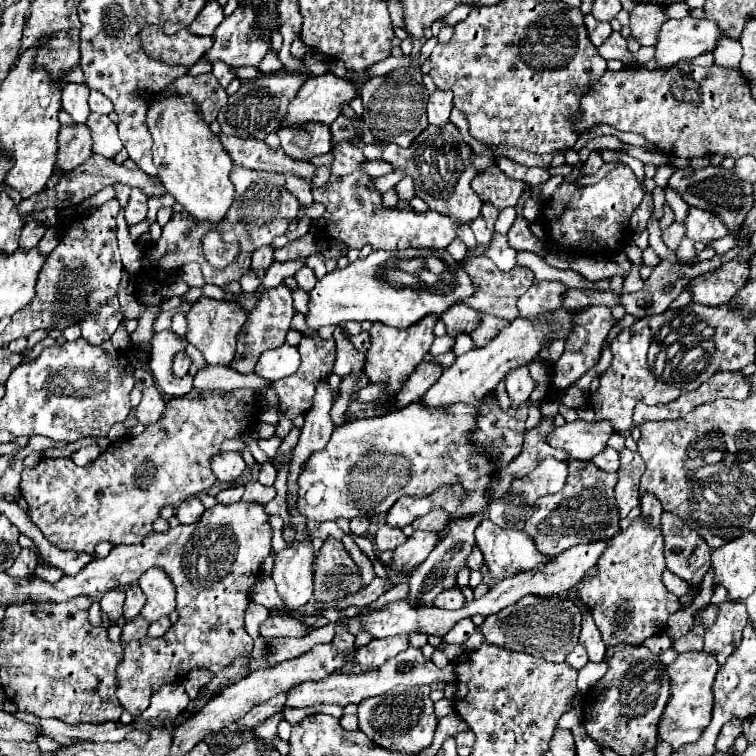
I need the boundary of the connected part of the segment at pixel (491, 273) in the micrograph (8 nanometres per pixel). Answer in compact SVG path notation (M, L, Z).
M489 257L467 259L465 265L467 265L467 273L473 277L473 281L477 285L477 295L467 299L467 305L485 313L485 315L497 315L497 317L503 317L507 321L517 319L519 317L517 299L533 285L533 281L535 281L533 271L529 271L525 267L515 267L513 271L499 271Z

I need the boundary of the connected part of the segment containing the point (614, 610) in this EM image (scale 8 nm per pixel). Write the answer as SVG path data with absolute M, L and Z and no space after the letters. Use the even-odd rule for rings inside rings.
M639 517L625 531L619 531L617 537L607 543L607 549L597 561L599 573L579 583L577 589L581 601L591 611L605 645L643 645L647 637L665 629L667 617L681 609L681 605L679 597L669 593L661 581L665 571L661 531L649 527L643 517Z

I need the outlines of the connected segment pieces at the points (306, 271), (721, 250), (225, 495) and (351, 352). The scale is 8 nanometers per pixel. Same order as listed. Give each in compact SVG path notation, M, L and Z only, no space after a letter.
M303 267L303 269L299 269L299 271L295 273L295 279L297 279L299 287L306 292L311 291L311 289L313 289L313 285L317 283L317 279L315 279L315 273L313 273L309 267Z
M732 234L717 240L713 240L707 244L708 247L713 247L718 254L724 254L735 247L735 239Z
M237 485L237 487L223 489L223 491L217 495L217 501L219 501L219 503L225 503L225 505L233 505L233 503L239 503L239 501L241 501L241 495L243 495L243 487Z
M335 327L333 331L333 339L337 343L337 361L333 373L345 377L351 371L361 371L365 367L365 355L353 347L353 343L341 333L339 327Z

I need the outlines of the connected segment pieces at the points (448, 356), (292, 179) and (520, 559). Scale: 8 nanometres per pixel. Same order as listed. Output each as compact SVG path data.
M453 351L446 352L444 354L433 356L430 353L427 353L424 357L424 361L435 362L446 369L450 367L455 362L456 356Z
M287 175L287 189L301 201L303 207L309 207L313 203L313 197L311 197L311 181L299 179L295 175Z
M487 515L475 531L475 543L479 543L487 569L497 581L509 575L517 575L521 571L535 569L549 559L535 549L529 535L525 535L523 531L501 529L491 523Z

